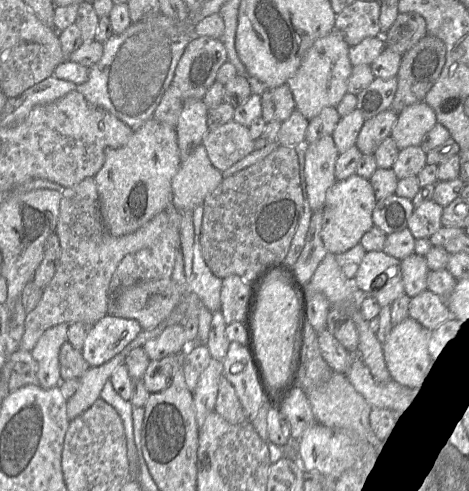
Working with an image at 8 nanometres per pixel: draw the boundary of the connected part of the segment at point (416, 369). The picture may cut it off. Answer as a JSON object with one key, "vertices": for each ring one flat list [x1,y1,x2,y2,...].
{"vertices":[[407,317,393,326,382,343,383,354,391,378,405,387,425,385,428,372,432,366,430,340,433,331,423,327,416,320]]}

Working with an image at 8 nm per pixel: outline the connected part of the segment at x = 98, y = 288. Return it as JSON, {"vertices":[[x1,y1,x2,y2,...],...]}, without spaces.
{"vertices":[[87,177,75,186,65,188,61,194,55,230,60,243,60,257,55,274,43,289,40,301,25,318,24,333,18,347,29,352,41,335,53,326,76,322,94,325,107,315,109,284,118,264,129,253,152,245,168,223,167,213,163,211,134,232,115,237,103,225,94,177]]}

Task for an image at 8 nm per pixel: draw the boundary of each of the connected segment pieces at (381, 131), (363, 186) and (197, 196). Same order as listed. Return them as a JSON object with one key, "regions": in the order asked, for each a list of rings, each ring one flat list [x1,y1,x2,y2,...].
{"regions":[[[387,109,366,119,356,140,356,146,363,155,373,154,382,141,391,135,398,114]],[[356,174,336,181,327,190,321,237,328,253,342,254,360,243,362,236,374,226,372,212,376,203,370,181]],[[200,144,181,161,180,167,172,179,171,204,180,212,192,212,195,208,203,206,206,197,220,185,222,180,222,172,211,164,205,147]]]}

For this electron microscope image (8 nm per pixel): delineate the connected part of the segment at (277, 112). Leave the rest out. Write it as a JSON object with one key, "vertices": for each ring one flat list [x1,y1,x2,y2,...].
{"vertices":[[287,84,267,88,261,95,261,118,266,122,283,122,296,109,295,100]]}

